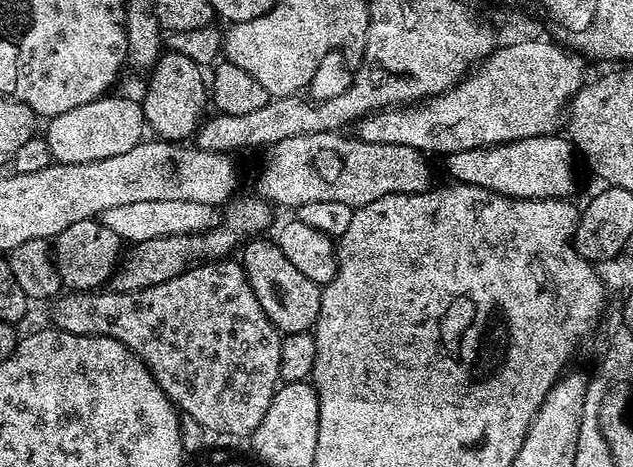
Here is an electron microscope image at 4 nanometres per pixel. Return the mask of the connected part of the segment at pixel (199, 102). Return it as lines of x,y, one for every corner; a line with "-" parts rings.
162,52
148,74
149,86
143,96
145,124
153,129
158,138
174,143
185,143
200,129
207,109
207,77
203,74
202,66
197,65
186,55
173,52

